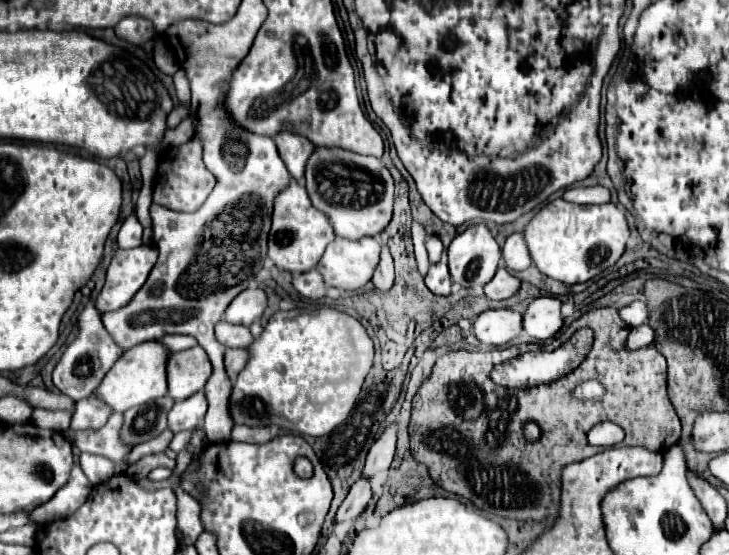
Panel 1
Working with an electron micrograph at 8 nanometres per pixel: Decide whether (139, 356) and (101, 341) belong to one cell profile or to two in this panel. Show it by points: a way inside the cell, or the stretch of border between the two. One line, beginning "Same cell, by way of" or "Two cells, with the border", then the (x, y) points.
Two cells, with the border (92, 395), (99, 387), (105, 374), (113, 367), (113, 364), (124, 356), (126, 349)

